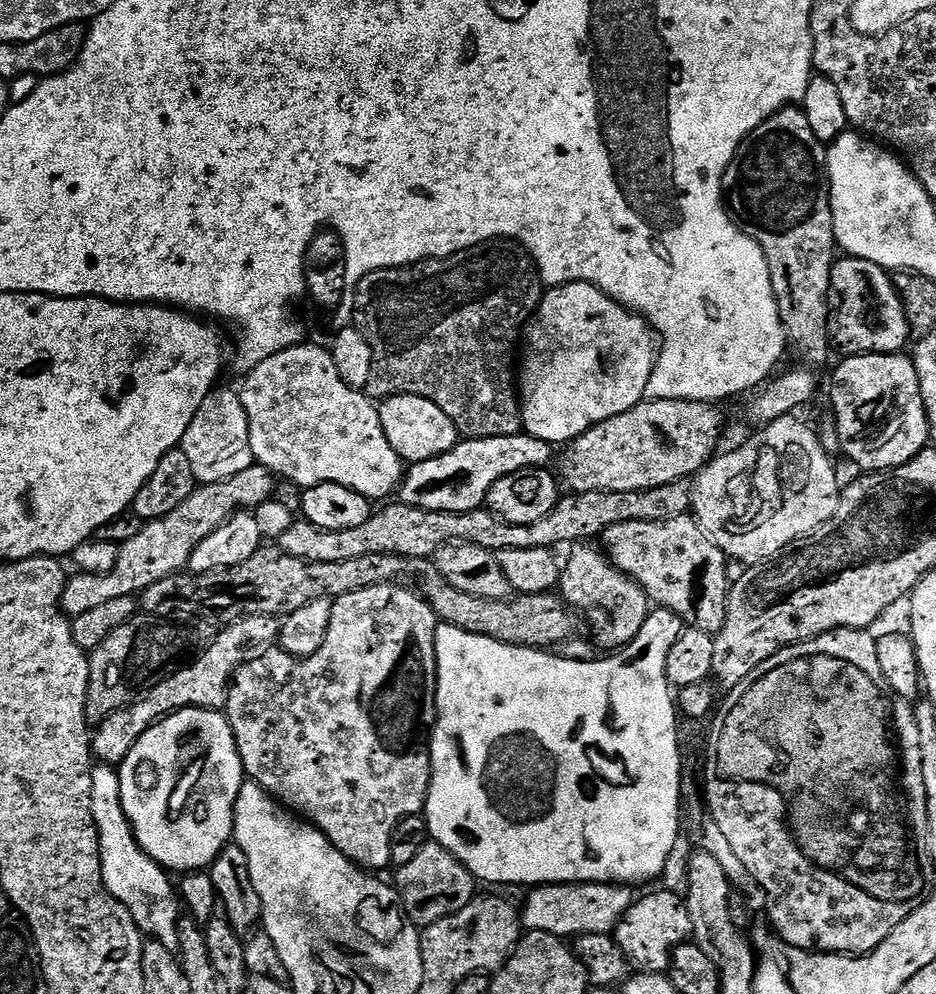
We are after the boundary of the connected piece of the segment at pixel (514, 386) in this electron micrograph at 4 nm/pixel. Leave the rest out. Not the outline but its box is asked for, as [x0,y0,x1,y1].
[352,240,546,440]

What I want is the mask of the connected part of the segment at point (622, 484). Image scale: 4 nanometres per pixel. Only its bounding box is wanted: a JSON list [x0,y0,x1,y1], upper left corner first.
[564,399,724,493]

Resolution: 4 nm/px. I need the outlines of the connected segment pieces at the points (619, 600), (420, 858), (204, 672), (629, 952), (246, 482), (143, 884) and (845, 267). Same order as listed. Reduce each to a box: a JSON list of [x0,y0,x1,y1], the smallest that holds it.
[[558,542,650,650],[394,842,478,926],[152,616,281,718],[614,892,691,972],[60,462,277,618],[90,762,182,949],[830,255,910,356]]

